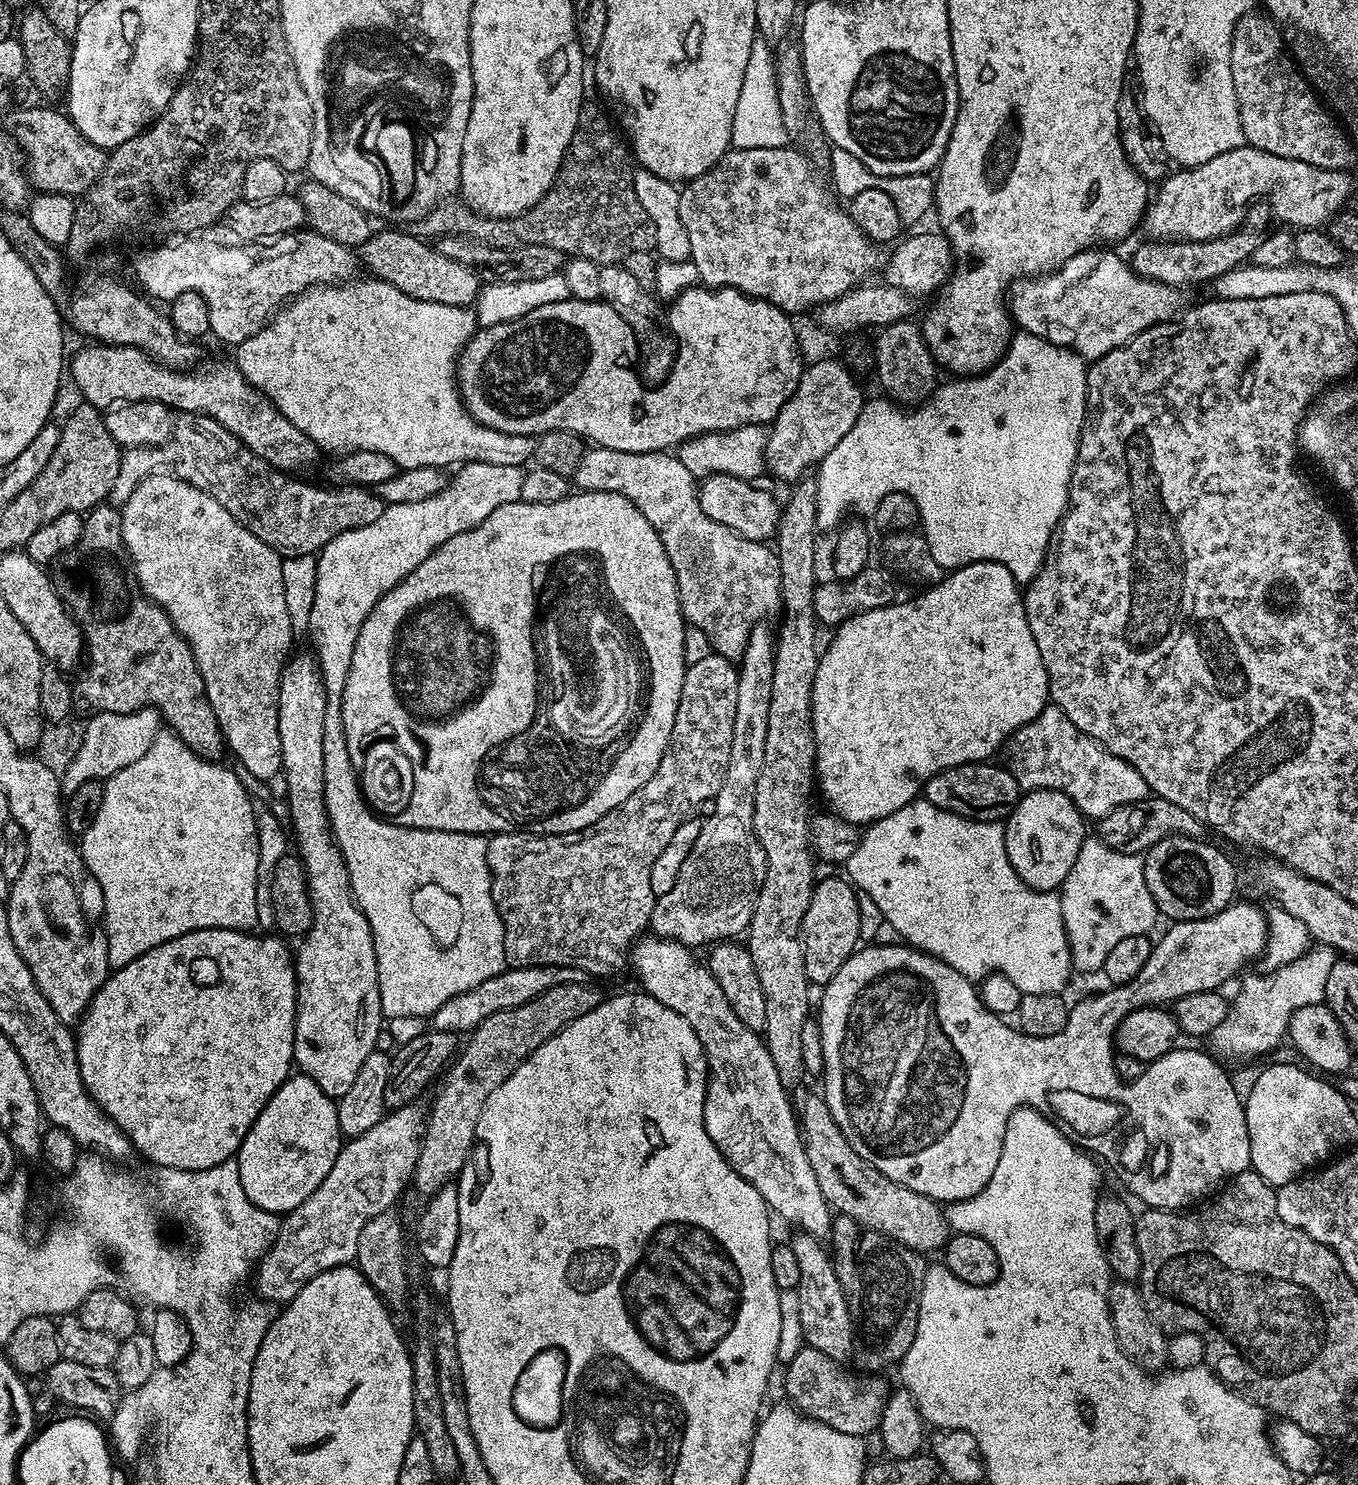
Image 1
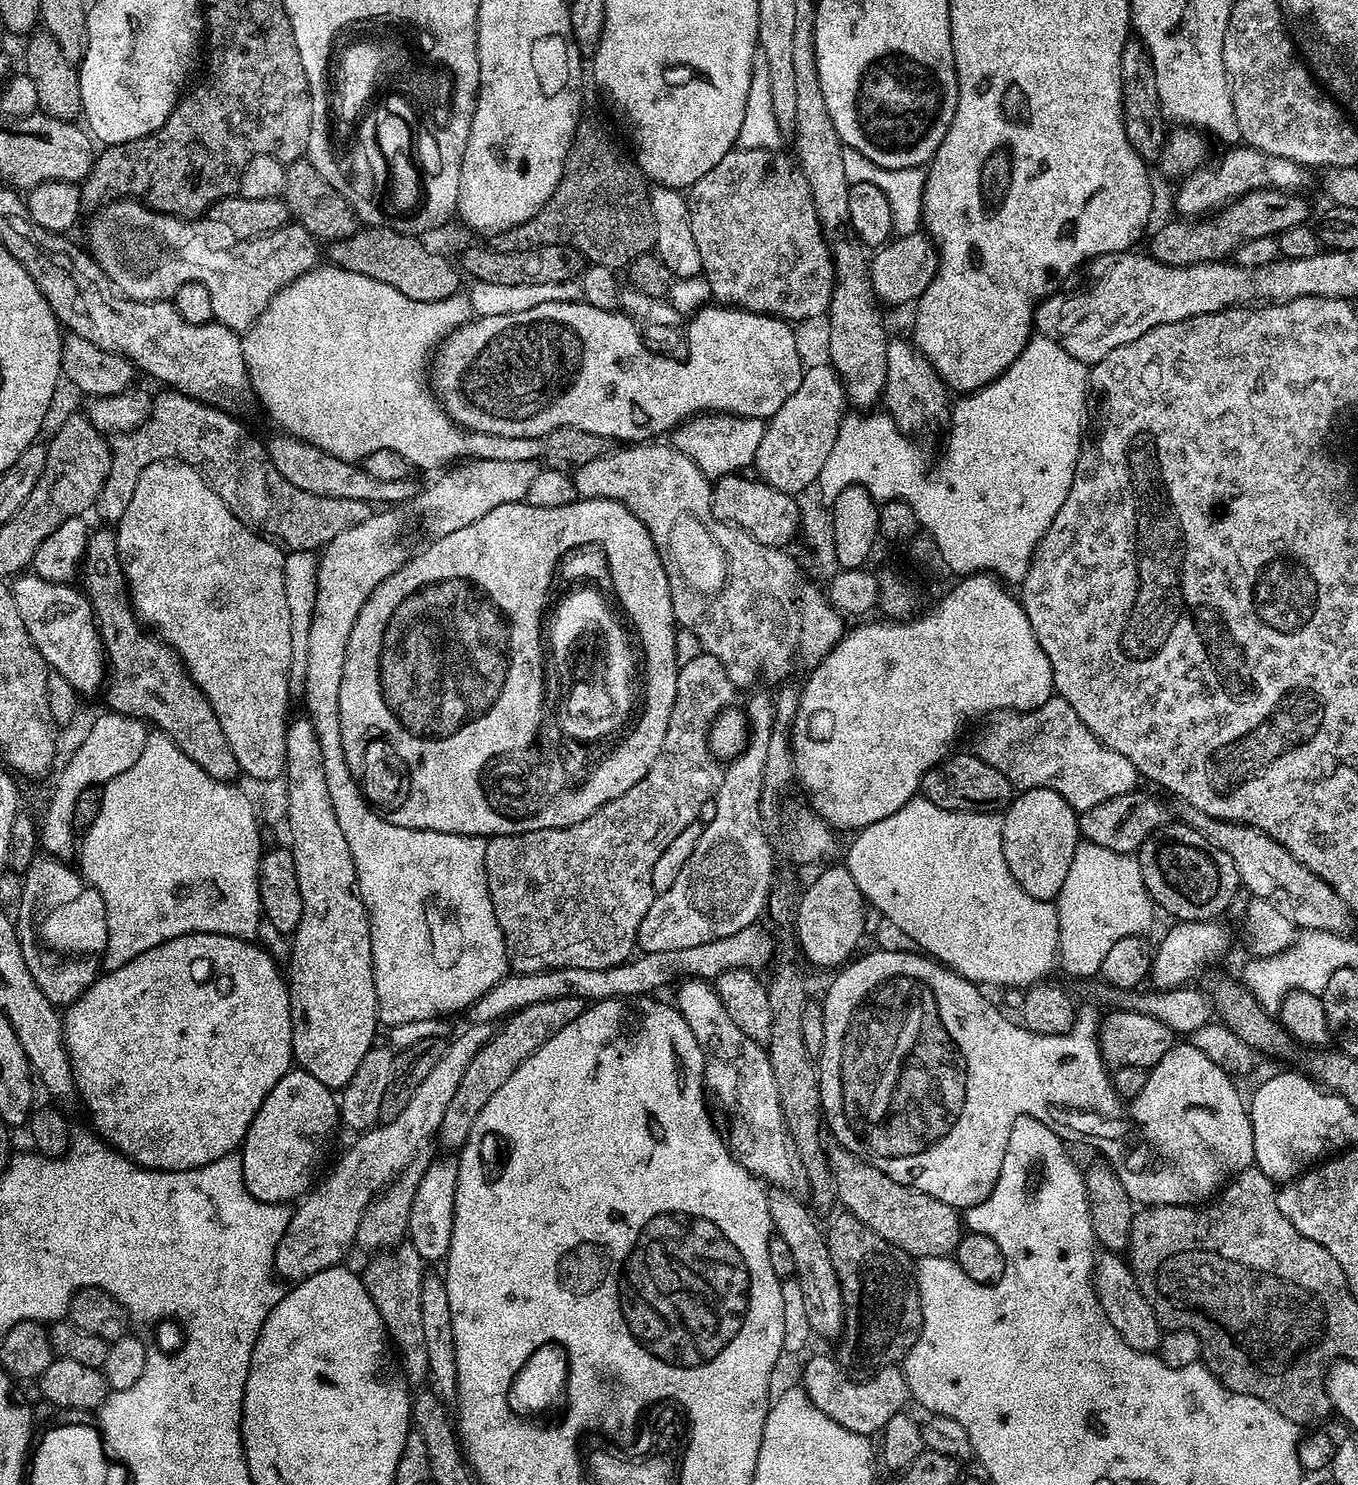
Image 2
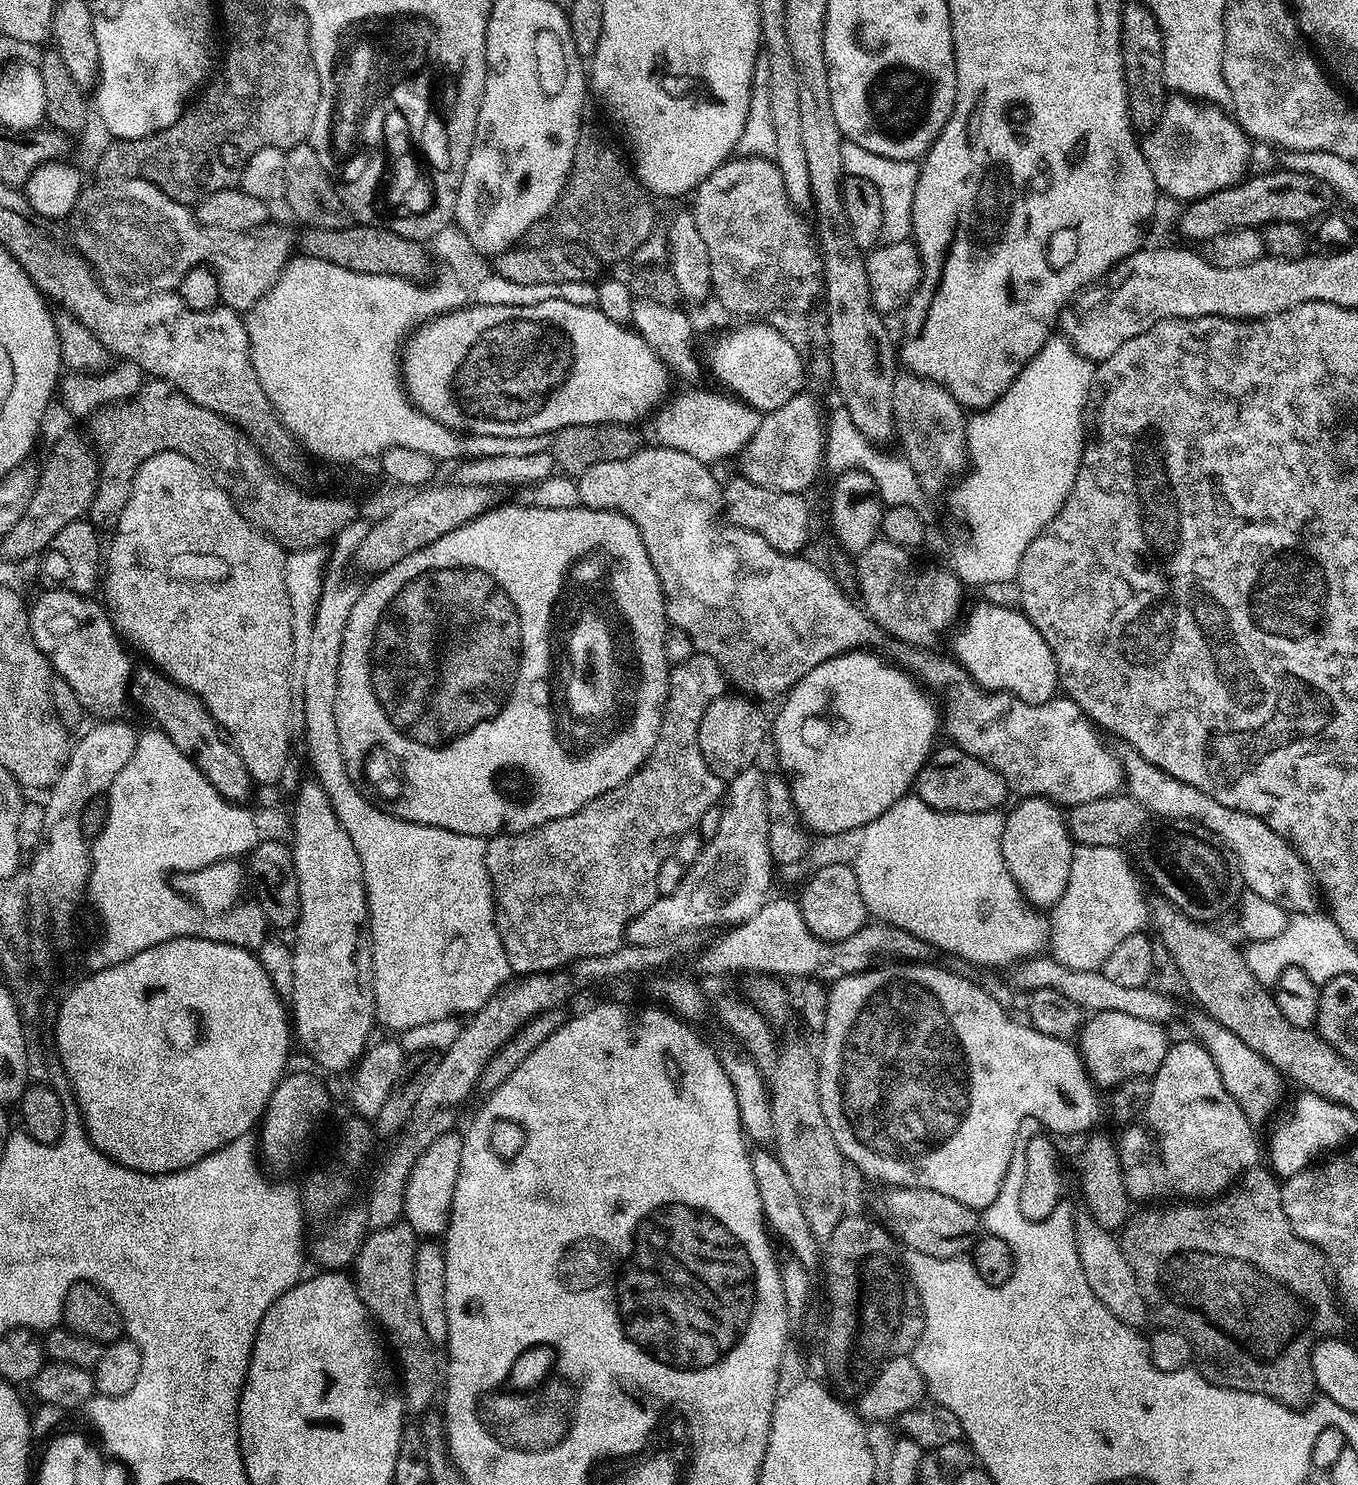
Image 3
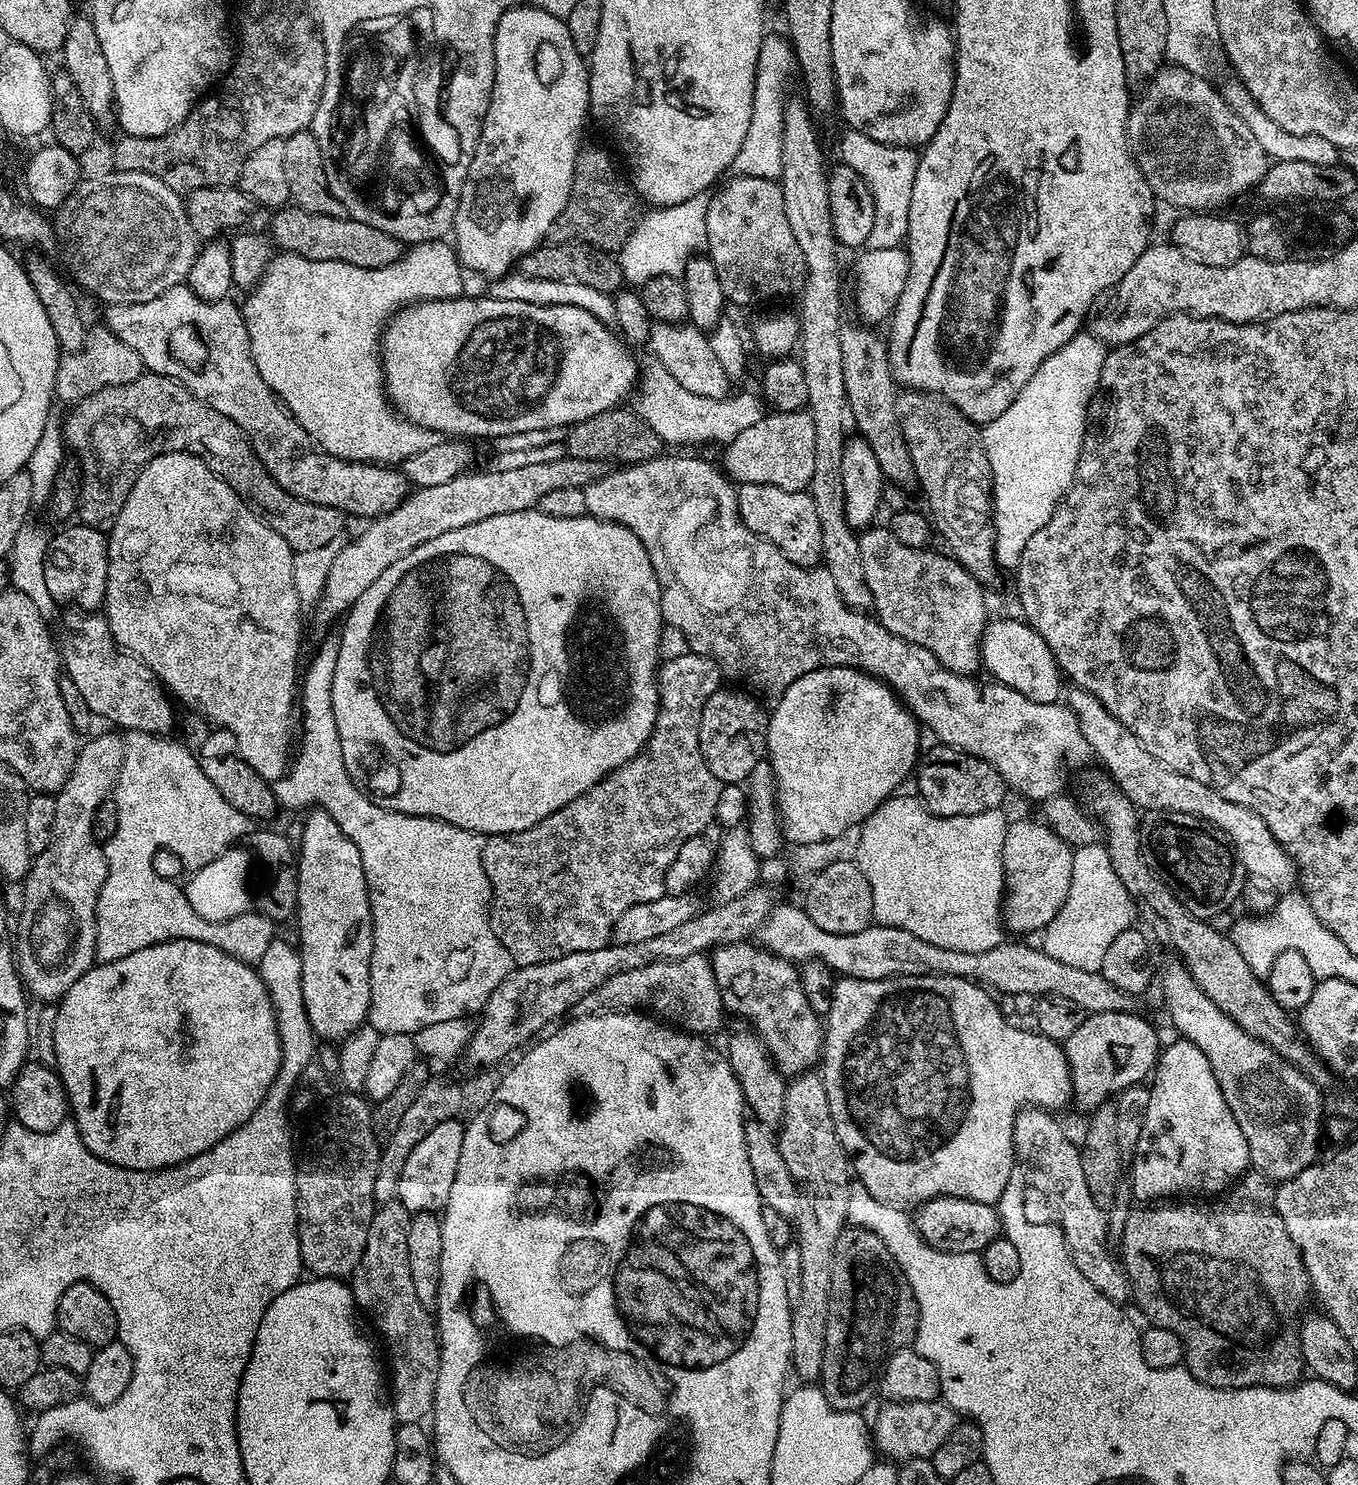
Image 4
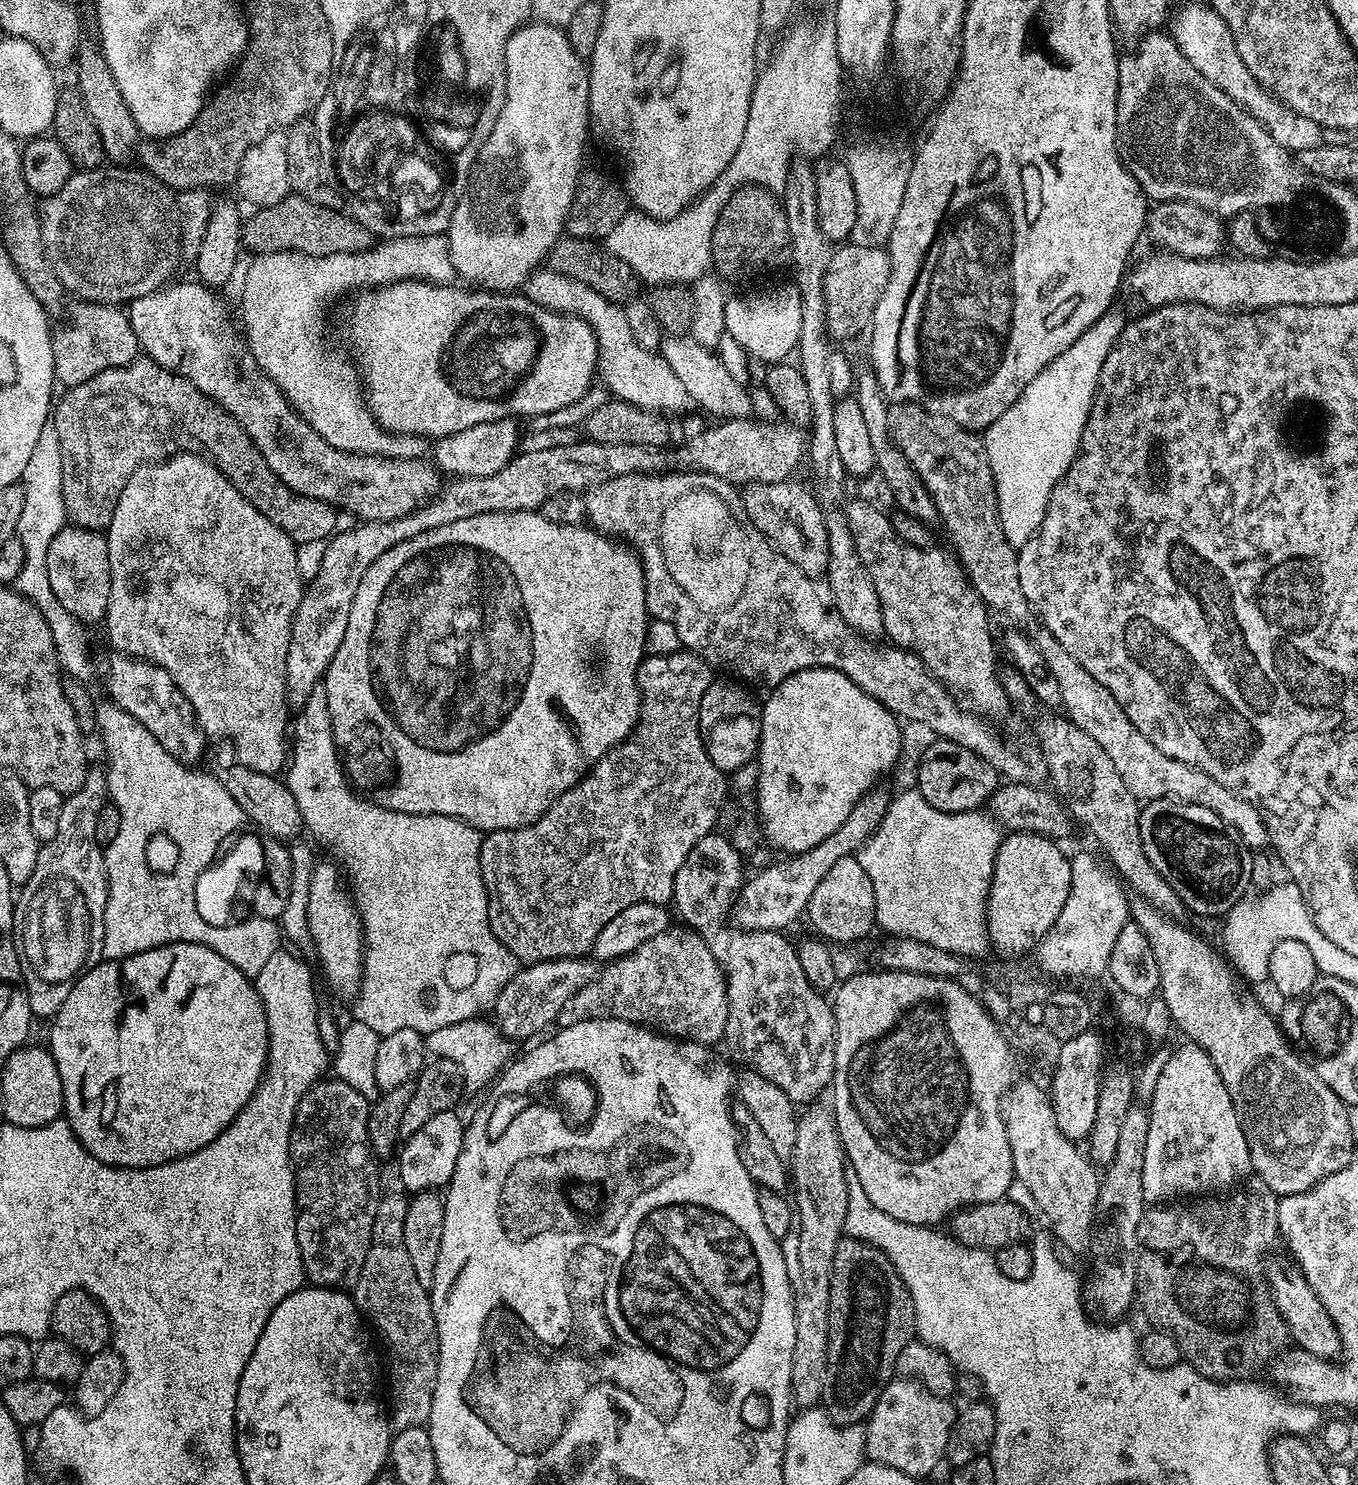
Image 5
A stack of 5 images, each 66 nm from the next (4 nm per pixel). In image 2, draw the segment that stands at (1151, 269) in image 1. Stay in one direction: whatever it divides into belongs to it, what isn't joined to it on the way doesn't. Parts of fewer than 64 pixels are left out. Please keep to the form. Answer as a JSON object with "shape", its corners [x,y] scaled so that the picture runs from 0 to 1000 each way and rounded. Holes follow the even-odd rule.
{"shape":[[[927,127],[912,132],[907,137],[889,147],[865,147],[848,159],[845,172],[862,179],[891,178],[906,173],[913,165],[923,160],[942,160],[943,156],[961,150],[963,137],[957,133],[941,127]]]}

